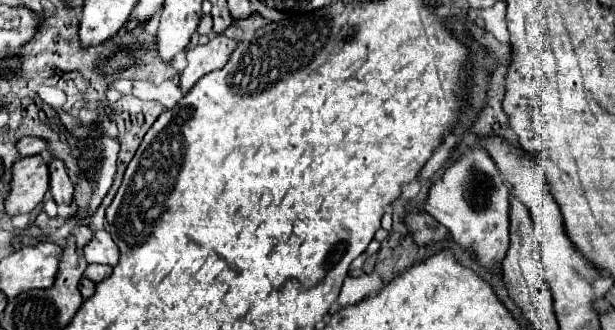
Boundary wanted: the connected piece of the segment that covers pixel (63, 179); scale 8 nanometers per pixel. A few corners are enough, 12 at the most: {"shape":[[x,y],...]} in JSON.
{"shape":[[52,160],[50,192],[54,202],[72,204],[74,184],[60,160]]}

